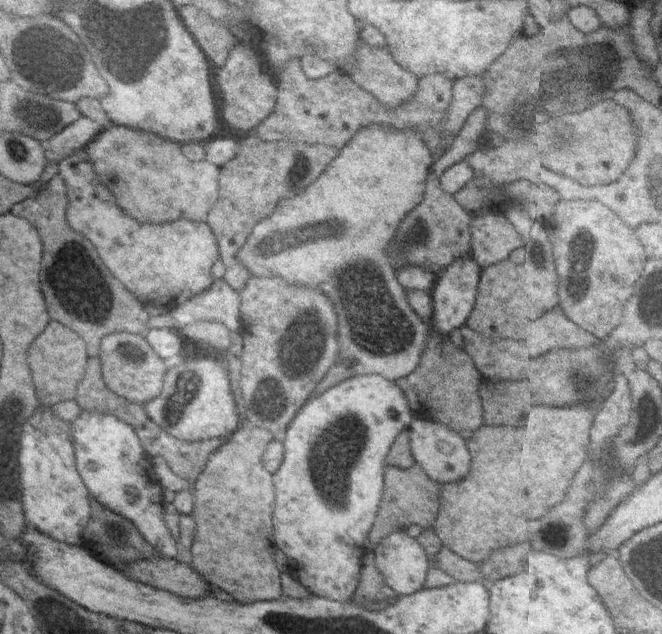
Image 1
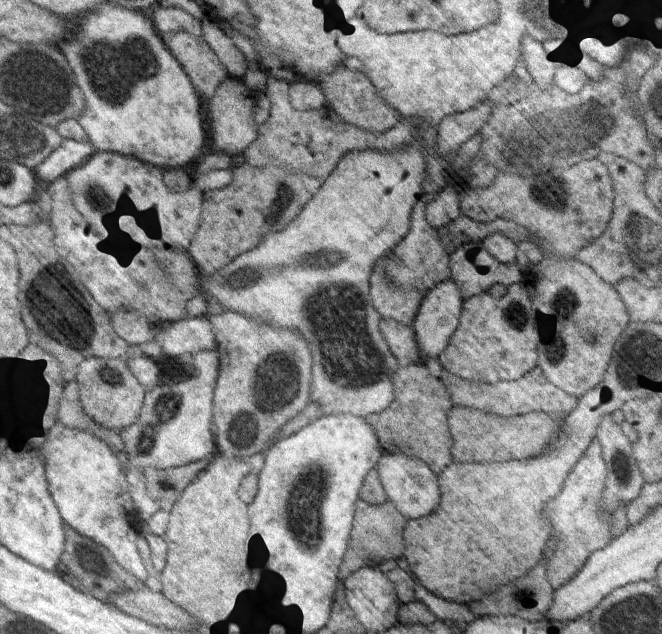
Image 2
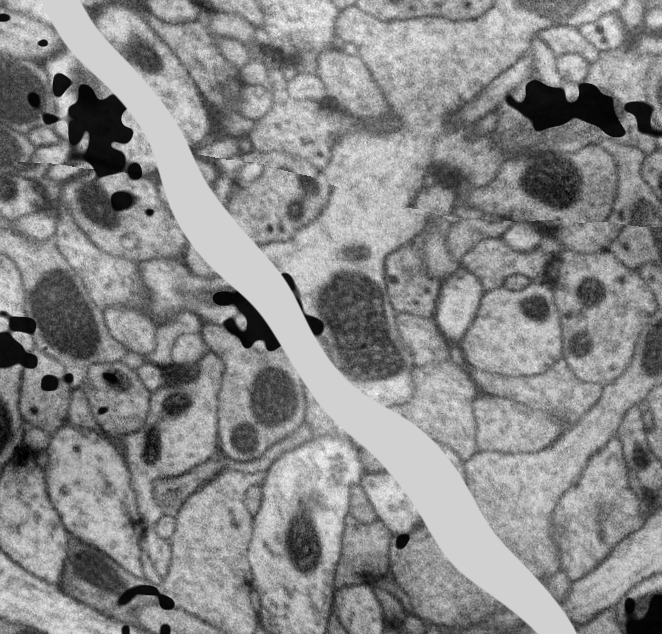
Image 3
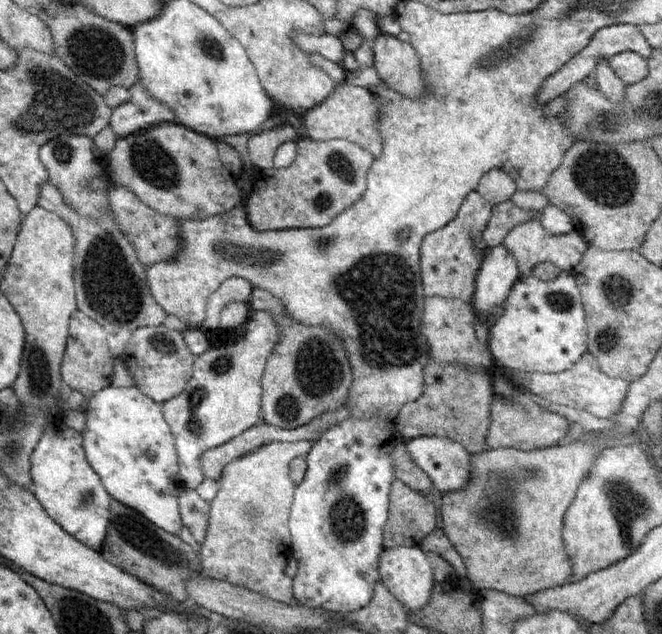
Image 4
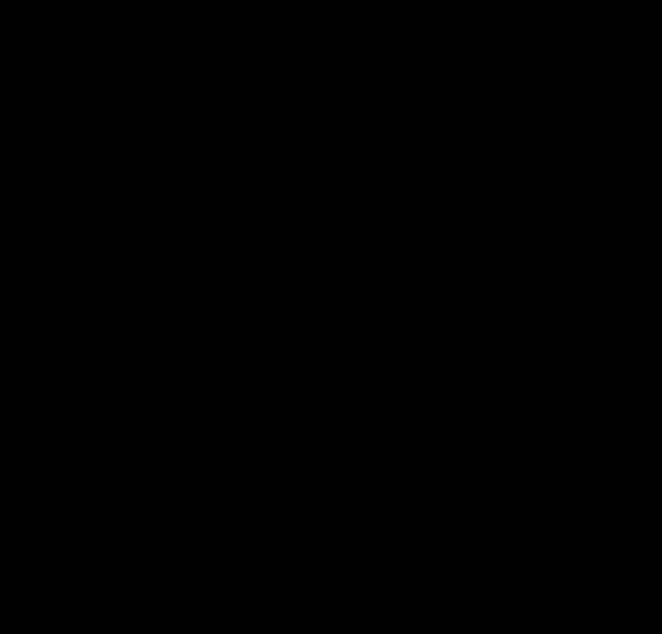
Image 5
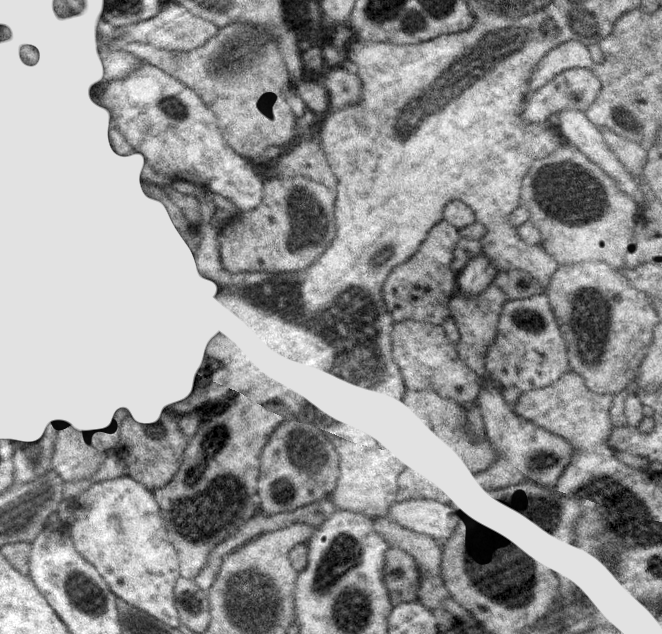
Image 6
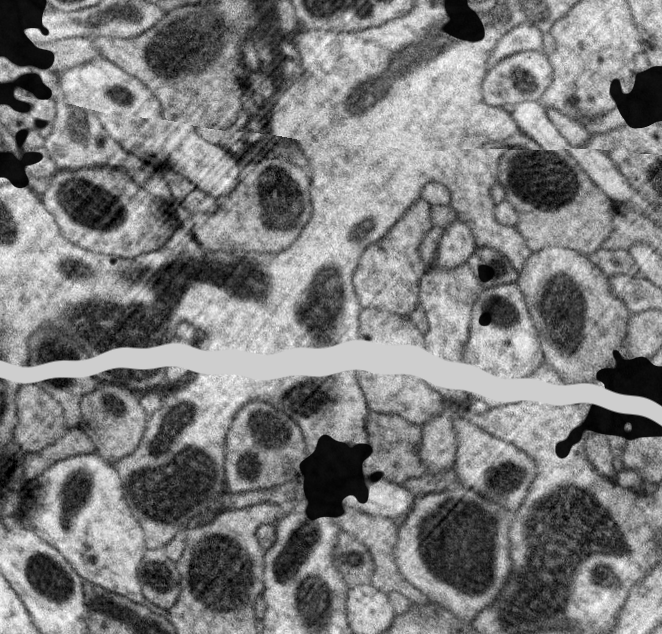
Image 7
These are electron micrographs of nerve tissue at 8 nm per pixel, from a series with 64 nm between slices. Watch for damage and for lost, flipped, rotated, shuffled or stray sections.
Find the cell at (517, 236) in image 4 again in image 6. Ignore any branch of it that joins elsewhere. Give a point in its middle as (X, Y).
(440, 122)

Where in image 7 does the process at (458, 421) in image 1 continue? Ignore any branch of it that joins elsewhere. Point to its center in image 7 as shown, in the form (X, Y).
(393, 453)

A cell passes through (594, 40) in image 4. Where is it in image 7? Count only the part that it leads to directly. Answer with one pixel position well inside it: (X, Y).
(524, 38)

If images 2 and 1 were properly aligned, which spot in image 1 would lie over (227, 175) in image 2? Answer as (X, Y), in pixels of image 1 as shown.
(243, 146)

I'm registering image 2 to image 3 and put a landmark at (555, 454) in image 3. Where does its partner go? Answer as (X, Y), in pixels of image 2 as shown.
(531, 463)

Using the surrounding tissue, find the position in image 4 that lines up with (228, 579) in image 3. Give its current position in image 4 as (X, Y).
(266, 547)

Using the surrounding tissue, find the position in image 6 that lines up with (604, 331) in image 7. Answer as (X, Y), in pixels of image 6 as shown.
(632, 341)

